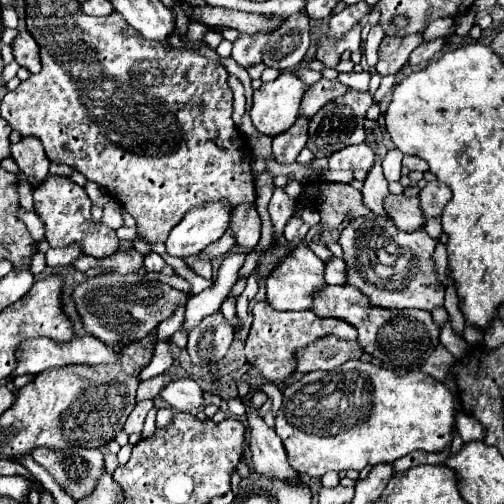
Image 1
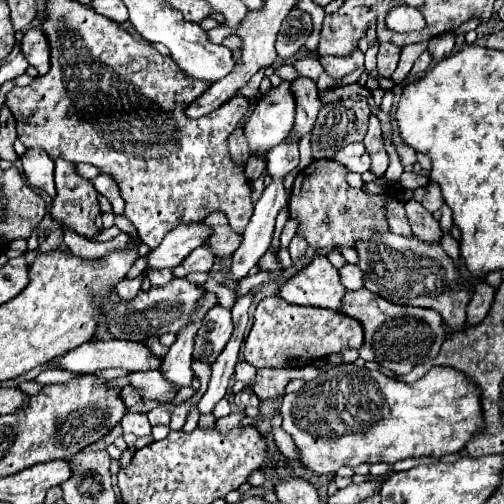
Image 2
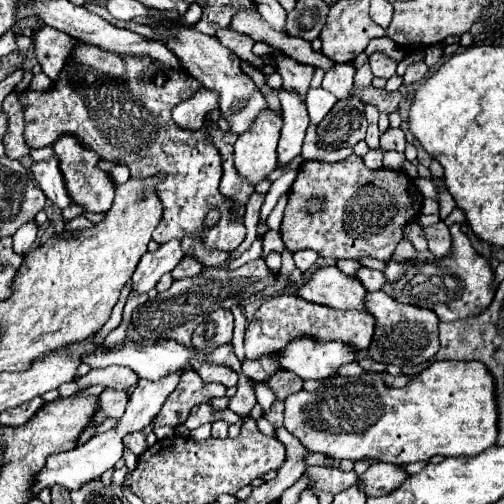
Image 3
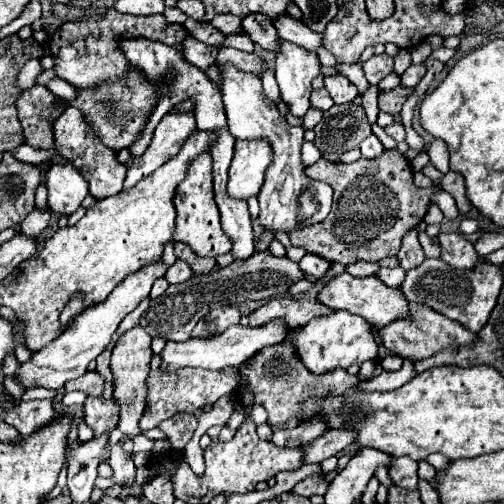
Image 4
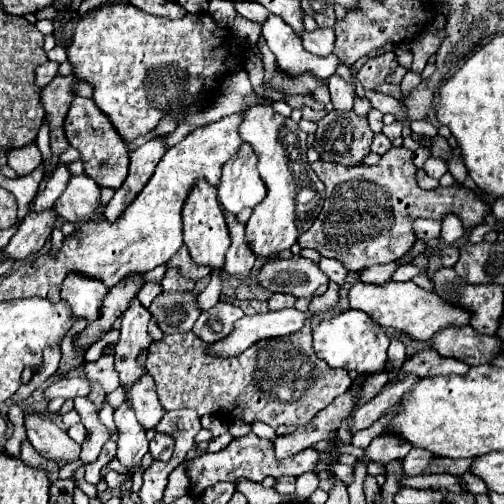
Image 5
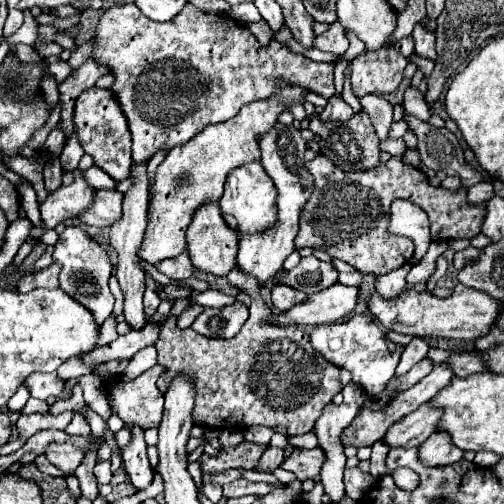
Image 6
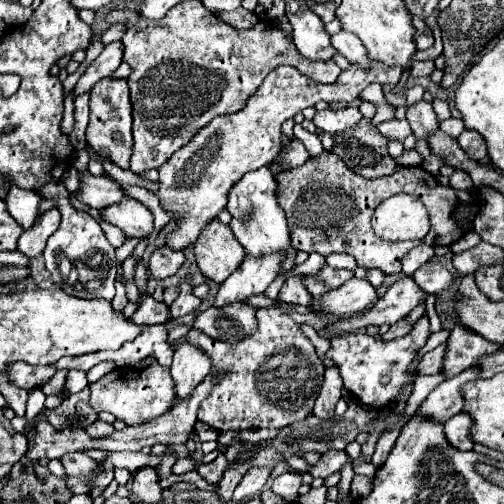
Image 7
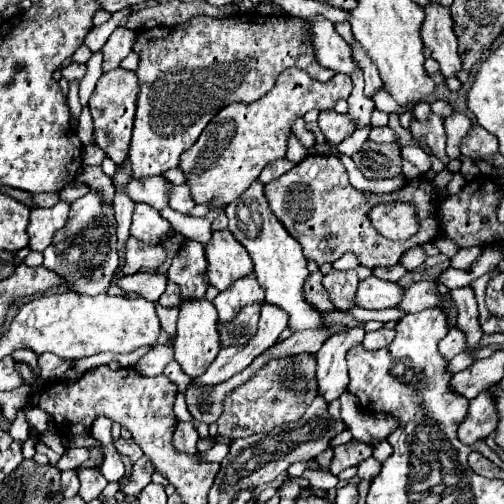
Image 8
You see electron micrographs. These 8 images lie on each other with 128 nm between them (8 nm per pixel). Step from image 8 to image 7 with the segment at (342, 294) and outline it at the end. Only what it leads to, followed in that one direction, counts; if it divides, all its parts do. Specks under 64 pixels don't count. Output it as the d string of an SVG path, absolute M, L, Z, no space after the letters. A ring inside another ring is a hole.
M324 266L318 274L308 276L306 288L312 296L324 296L324 294L340 288L340 284L344 284L350 278L354 278L352 270L336 270L336 268Z

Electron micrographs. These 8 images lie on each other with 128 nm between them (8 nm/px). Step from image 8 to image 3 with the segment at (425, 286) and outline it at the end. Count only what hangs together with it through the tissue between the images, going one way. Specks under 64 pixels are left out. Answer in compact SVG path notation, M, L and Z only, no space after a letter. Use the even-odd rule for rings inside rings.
M338 260L336 266L340 268L340 272L344 272L346 276L354 276L354 272L358 272L362 268L362 264L358 260Z

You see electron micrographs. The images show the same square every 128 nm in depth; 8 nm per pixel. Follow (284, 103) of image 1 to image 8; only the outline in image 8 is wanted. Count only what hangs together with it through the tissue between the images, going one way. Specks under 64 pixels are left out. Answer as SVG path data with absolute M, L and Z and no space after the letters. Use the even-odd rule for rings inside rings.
M258 180L252 182L252 186L246 192L242 192L232 204L228 204L226 216L230 218L228 230L248 250L254 262L254 272L260 286L266 292L266 302L282 308L288 314L288 328L292 330L292 334L326 328L322 320L324 314L316 306L308 304L308 300L304 300L304 282L310 276L310 272L302 248L268 208L268 202L264 198L264 186Z

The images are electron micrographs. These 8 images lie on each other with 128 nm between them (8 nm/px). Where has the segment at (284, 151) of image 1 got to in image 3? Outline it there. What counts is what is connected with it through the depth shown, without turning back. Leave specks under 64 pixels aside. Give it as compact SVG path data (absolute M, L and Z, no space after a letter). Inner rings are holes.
M274 52L272 54L274 62L276 62L276 70L284 80L284 88L288 90L296 90L302 96L306 96L308 88L310 88L310 80L312 74L316 72L316 68L311 65L300 64L288 56L284 56L282 52Z

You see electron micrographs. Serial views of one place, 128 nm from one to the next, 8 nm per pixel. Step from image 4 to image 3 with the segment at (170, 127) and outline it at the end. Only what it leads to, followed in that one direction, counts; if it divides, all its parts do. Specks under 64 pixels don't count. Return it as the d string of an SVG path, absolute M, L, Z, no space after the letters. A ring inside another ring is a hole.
M202 88L200 92L196 92L196 96L192 96L192 100L180 102L172 110L172 118L178 124L178 128L196 130L196 128L204 126L206 114L214 108L218 108L218 94Z

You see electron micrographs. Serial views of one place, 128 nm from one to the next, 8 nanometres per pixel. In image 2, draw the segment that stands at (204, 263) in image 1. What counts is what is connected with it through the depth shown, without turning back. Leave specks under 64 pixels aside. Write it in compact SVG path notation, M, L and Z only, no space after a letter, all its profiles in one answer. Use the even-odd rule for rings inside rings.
M208 278L206 288L208 288L210 292L214 292L214 294L218 296L219 304L228 310L231 310L237 301L234 291L225 285L214 282L212 278Z

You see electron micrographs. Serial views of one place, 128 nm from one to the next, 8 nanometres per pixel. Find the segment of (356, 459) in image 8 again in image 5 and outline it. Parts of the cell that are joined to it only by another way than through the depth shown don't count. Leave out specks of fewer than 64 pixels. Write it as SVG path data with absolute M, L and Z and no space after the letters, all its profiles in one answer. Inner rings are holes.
M250 432L248 436L242 438L234 438L224 450L212 454L212 452L204 452L202 456L194 458L188 462L188 476L190 476L190 488L194 494L202 494L208 486L216 484L216 482L236 482L238 478L248 478L254 482L262 482L266 476L300 476L306 472L314 472L316 464L318 464L320 454L314 448L306 448L290 458L284 460L276 460L274 458L274 444L270 440L262 440L258 438L254 432Z

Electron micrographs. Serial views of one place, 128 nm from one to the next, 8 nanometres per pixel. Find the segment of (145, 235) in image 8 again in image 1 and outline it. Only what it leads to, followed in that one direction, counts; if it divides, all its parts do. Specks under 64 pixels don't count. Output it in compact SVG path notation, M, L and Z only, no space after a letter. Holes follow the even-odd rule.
M34 136L22 138L22 142L10 146L10 152L12 152L12 158L16 160L20 172L24 172L26 178L36 178L38 182L44 182L48 178L50 160L48 160L40 140L36 140Z

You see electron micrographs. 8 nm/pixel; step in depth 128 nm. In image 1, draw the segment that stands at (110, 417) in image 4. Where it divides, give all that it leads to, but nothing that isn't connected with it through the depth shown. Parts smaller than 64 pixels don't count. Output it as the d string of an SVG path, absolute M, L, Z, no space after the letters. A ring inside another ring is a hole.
M160 374L160 376L156 376L156 378L150 378L150 380L144 380L144 382L140 382L138 384L138 394L136 394L136 400L140 402L140 400L152 400L152 398L156 398L158 396L158 392L160 392L160 388L164 386L164 384L168 384L170 382L170 376L168 374Z

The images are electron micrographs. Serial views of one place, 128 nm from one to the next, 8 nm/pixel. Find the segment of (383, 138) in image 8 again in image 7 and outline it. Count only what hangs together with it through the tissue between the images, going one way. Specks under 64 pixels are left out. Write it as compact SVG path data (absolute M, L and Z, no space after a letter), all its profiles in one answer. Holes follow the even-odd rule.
M396 118L390 120L390 122L378 124L378 132L380 132L382 136L386 136L388 140L400 140L400 142L404 142L406 136L412 134L408 120L396 120Z

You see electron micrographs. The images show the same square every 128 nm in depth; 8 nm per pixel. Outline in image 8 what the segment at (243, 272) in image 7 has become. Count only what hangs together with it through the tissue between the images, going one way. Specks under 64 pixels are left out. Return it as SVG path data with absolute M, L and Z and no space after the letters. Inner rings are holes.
M254 274L236 280L232 288L220 292L214 298L214 306L218 310L218 322L228 324L228 320L234 320L236 312L240 312L240 308L248 304L264 304L264 290L260 288Z

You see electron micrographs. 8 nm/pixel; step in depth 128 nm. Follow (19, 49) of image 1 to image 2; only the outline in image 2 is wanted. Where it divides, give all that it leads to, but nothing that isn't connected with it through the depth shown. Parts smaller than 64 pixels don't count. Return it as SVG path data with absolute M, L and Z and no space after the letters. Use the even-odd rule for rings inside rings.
M30 28L24 32L22 38L22 52L30 66L38 70L40 76L44 76L50 68L50 50L48 50L48 36L44 36L42 28Z

